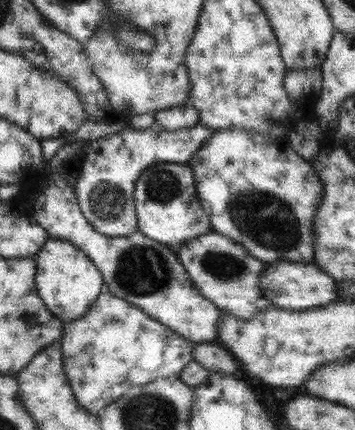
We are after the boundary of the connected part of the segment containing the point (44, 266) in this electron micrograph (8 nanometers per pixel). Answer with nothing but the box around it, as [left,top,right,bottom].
[35,237,104,325]

